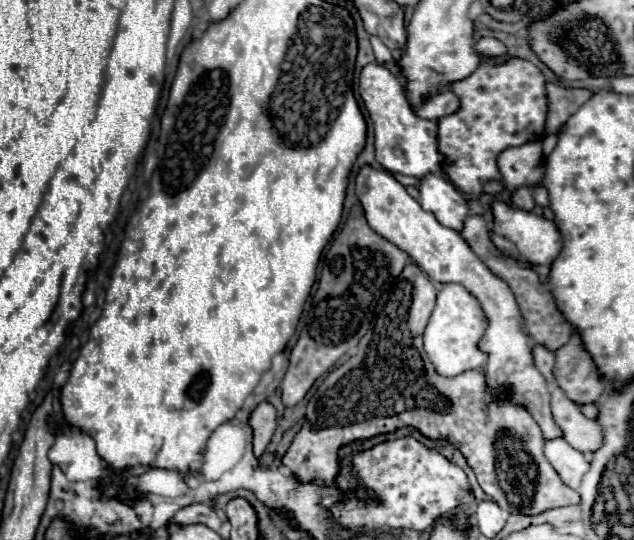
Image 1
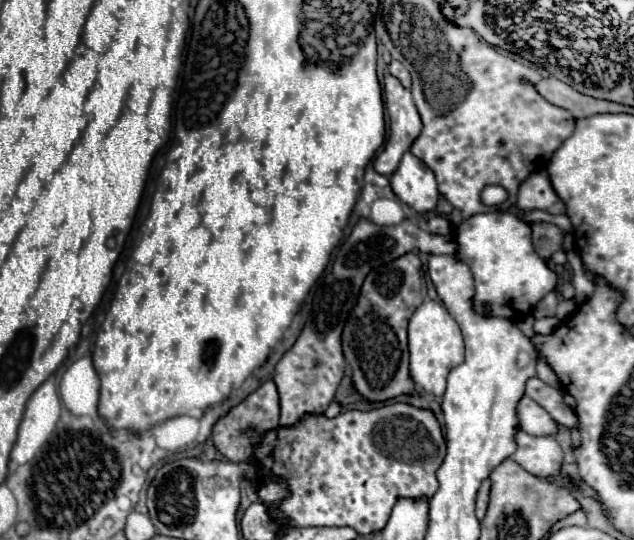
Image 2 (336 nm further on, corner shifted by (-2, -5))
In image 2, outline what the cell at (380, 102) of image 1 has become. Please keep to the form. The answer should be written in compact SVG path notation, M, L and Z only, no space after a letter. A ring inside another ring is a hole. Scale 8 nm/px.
M386 75L384 79L384 97L390 115L390 139L384 151L376 157L374 169L382 175L392 175L402 159L402 155L410 149L412 141L420 135L420 115L412 101L410 89L402 87L396 77Z

